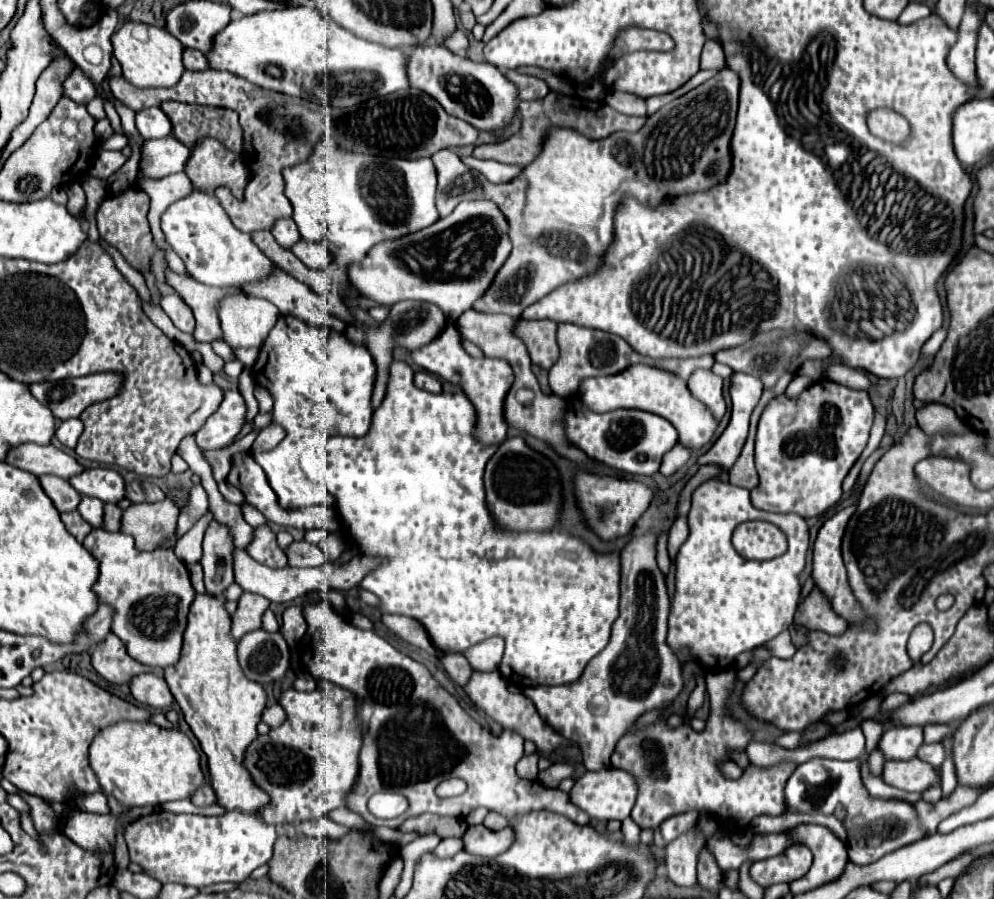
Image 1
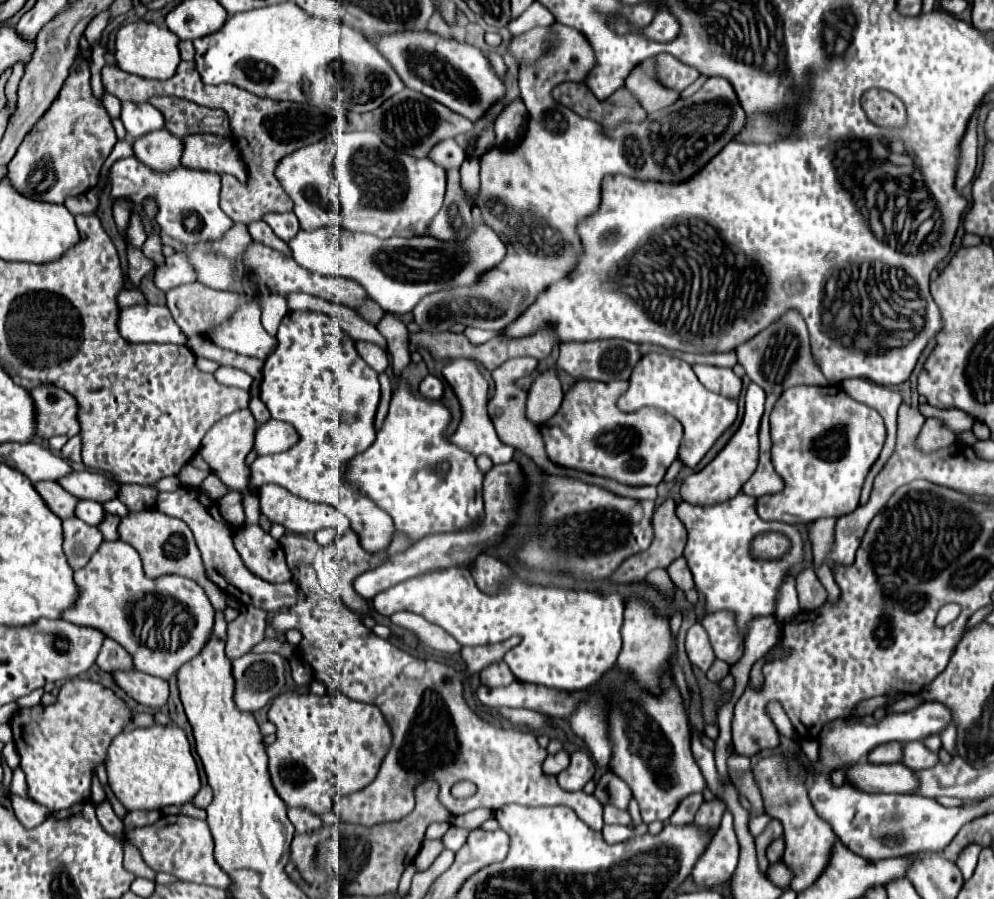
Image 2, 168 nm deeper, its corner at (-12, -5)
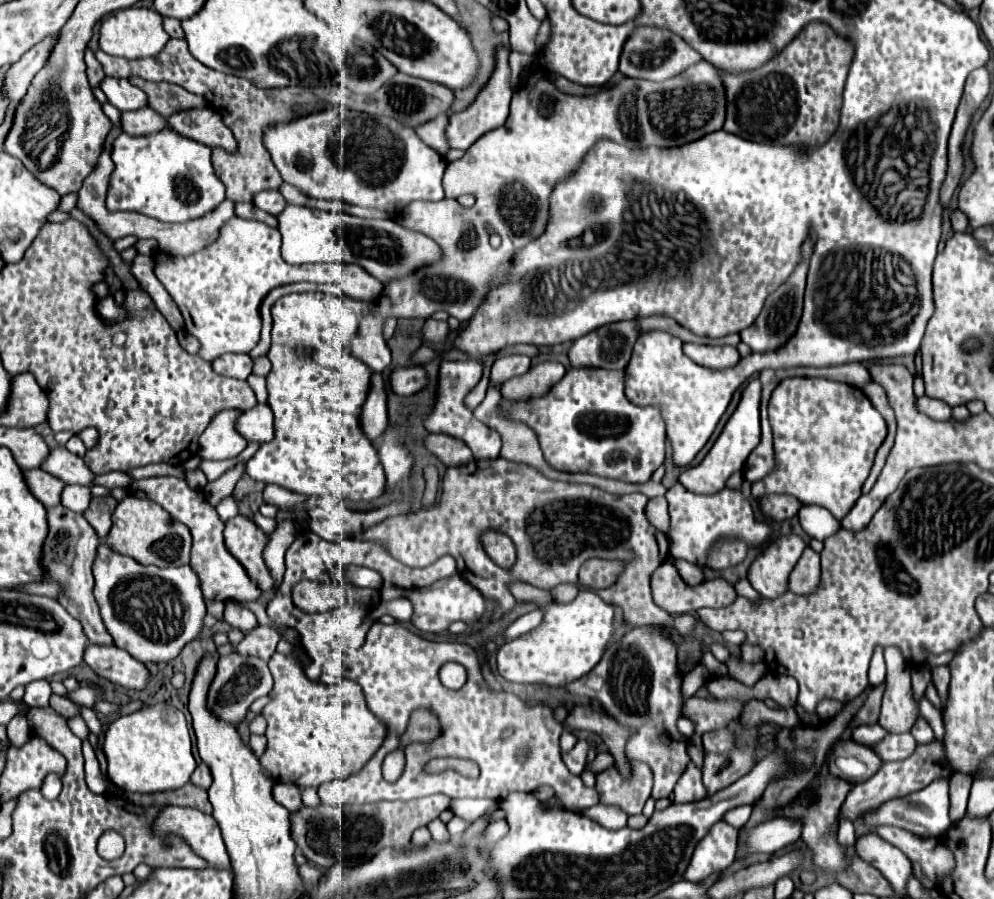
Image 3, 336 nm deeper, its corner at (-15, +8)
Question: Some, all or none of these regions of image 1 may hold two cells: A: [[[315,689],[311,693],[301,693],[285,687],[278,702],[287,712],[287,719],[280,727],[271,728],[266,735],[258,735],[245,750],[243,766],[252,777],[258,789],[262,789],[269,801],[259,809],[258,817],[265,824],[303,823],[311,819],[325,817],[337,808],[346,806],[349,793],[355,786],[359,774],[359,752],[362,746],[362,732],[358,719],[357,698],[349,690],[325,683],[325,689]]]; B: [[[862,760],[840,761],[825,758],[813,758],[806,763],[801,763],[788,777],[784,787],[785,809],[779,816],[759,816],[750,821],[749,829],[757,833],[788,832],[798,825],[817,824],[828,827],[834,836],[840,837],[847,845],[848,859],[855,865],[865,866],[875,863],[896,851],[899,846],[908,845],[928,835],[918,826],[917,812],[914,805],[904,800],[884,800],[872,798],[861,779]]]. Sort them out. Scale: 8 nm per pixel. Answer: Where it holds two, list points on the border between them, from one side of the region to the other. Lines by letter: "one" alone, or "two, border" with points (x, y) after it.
A: one
B: one

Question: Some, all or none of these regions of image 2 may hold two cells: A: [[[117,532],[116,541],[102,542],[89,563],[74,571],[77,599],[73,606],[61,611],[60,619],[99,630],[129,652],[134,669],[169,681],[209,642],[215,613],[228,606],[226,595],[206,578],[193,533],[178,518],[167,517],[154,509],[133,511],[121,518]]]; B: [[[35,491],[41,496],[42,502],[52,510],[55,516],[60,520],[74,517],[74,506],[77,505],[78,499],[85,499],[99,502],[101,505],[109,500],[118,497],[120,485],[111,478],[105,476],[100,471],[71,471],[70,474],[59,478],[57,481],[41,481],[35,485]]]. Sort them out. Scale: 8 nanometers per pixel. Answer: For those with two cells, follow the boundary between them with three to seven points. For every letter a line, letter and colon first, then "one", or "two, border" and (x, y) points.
A: two, border (118, 539), (136, 551), (147, 577), (180, 574), (191, 578), (203, 590), (215, 612)
B: two, border (55, 481), (66, 489), (77, 499)

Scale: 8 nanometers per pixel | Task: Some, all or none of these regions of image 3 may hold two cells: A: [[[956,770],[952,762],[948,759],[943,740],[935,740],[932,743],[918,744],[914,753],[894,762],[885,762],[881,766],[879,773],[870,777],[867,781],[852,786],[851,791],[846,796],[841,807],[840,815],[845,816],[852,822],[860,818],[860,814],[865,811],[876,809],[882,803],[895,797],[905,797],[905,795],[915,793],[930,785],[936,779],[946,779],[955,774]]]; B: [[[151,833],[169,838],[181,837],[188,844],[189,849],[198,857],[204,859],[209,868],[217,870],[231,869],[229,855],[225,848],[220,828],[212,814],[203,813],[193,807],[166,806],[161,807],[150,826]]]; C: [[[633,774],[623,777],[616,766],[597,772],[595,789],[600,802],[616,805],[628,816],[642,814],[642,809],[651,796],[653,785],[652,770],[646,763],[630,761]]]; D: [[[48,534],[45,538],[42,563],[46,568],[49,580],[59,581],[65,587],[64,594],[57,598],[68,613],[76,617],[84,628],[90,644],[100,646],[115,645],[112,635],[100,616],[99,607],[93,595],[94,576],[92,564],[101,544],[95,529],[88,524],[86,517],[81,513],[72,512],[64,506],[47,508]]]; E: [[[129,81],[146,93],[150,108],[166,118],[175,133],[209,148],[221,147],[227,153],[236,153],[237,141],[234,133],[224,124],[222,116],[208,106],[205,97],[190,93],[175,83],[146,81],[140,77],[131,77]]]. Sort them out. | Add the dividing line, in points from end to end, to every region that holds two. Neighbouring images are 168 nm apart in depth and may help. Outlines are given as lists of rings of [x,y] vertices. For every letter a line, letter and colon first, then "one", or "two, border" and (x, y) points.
A: one
B: one
C: one
D: one
E: two, border (207, 106), (180, 110), (174, 112), (167, 119)

